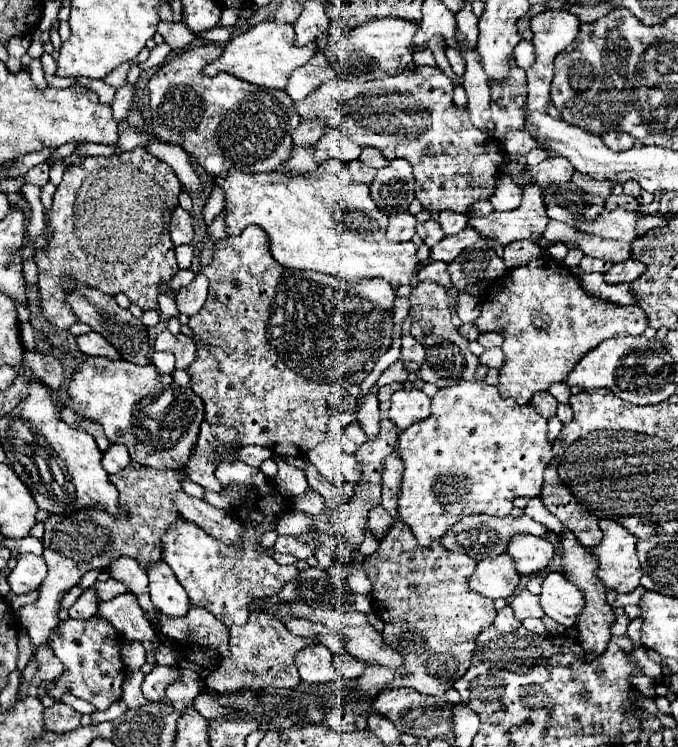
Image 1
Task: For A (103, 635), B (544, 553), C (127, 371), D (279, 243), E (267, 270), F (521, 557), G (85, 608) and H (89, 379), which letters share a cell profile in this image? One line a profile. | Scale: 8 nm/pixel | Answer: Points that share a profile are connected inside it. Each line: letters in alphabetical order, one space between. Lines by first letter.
A
B F
C H
D
E
G

